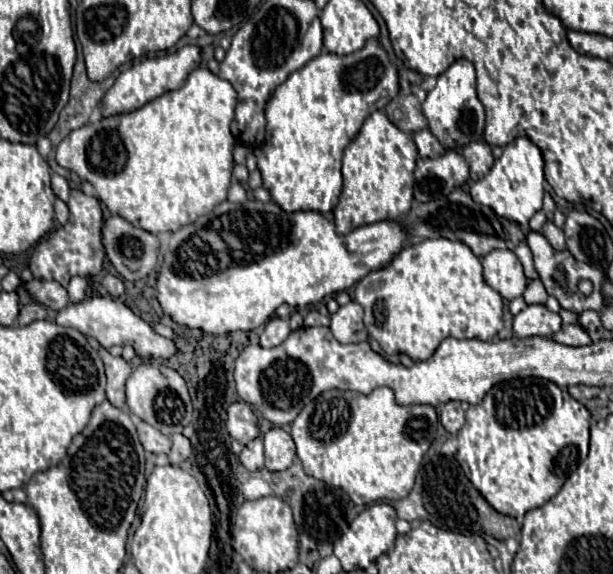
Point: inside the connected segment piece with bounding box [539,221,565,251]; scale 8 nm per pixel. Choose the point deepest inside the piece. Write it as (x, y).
(554, 235)

